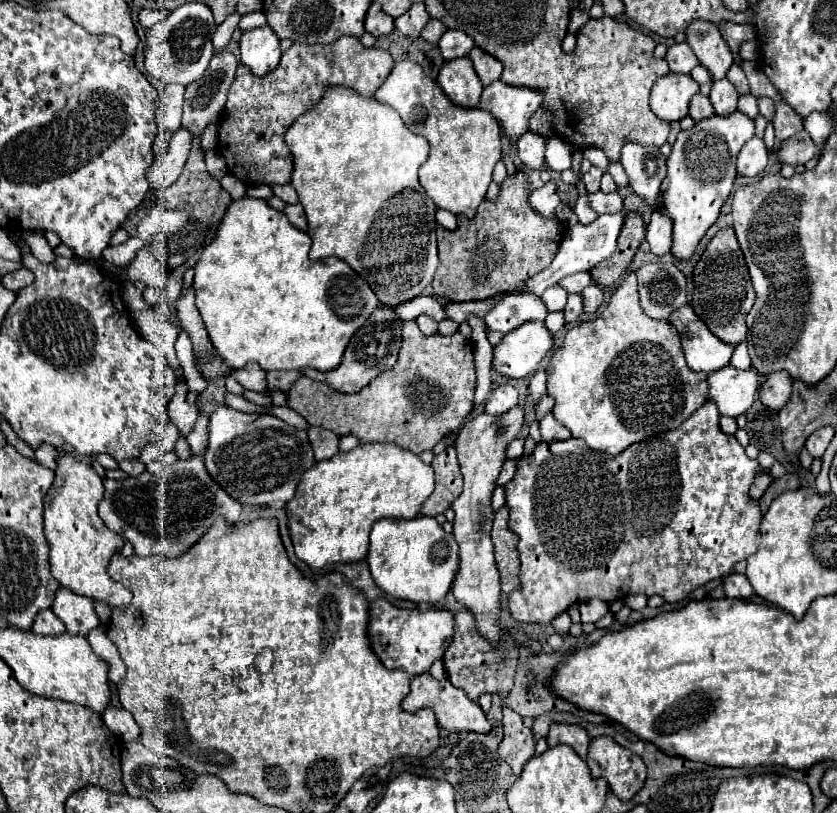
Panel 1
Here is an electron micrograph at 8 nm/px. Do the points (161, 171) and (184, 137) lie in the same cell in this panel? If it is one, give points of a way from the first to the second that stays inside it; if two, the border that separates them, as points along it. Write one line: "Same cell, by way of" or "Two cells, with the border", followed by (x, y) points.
Same cell, by way of (174, 155)

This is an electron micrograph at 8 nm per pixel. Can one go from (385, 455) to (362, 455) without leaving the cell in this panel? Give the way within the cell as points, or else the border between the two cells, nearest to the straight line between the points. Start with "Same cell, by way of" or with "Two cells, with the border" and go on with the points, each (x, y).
Same cell, by way of (374, 453)

